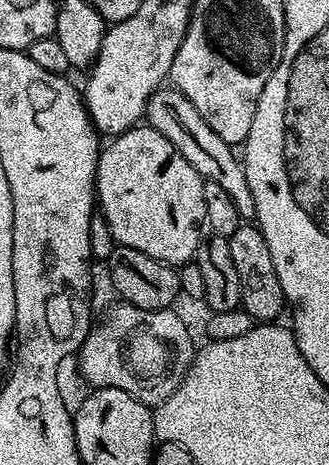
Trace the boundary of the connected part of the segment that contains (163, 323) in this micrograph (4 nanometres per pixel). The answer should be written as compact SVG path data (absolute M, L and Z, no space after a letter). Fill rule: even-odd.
M117 304L102 318L102 323L95 325L84 340L81 350L76 355L78 370L82 378L94 388L111 386L120 388L120 392L128 392L136 400L148 407L157 408L184 380L190 363L194 361L196 345L190 339L190 330L180 315L169 310L145 310L135 306Z

